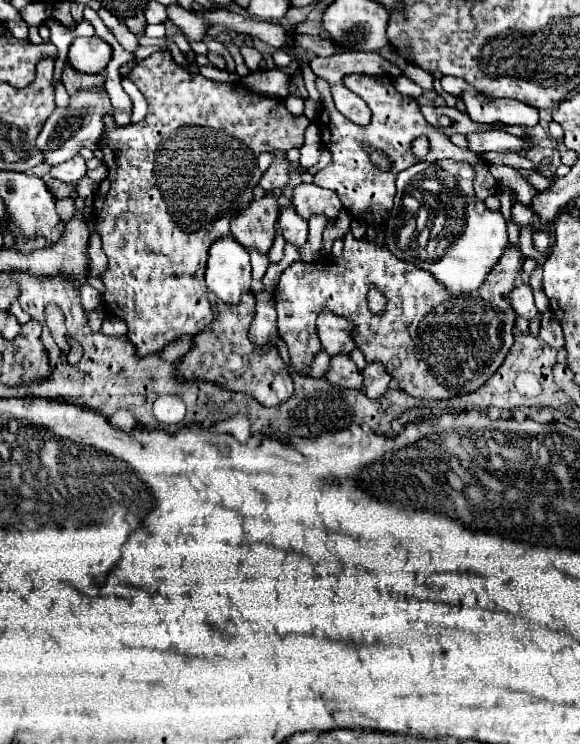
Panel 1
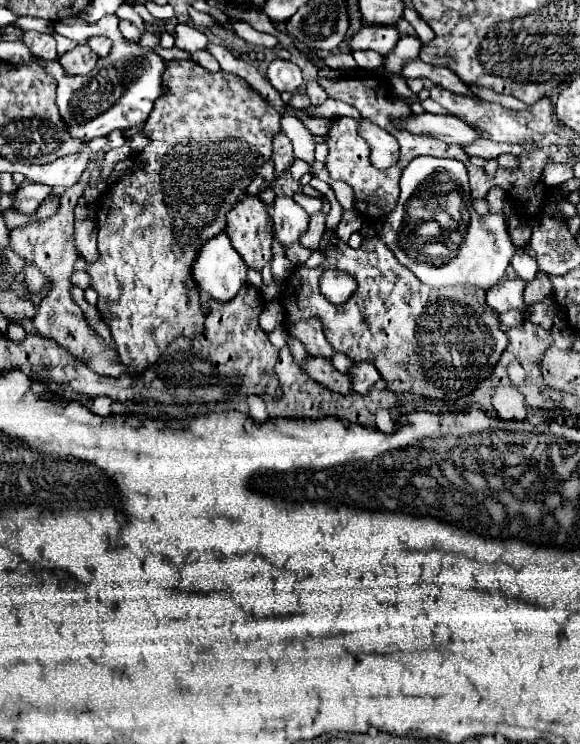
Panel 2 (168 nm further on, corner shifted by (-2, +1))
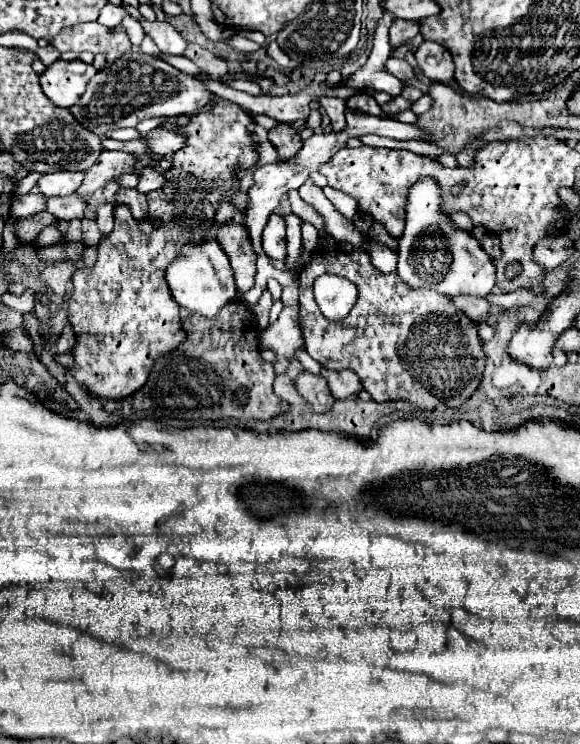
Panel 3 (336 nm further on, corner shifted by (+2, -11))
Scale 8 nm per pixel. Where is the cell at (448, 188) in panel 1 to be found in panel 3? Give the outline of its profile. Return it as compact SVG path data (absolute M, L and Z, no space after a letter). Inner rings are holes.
M432 178L418 180L408 192L406 232L398 240L398 276L412 288L430 288L448 296L488 296L496 284L496 268L492 258L482 250L476 238L448 222L450 218L440 212L440 186L436 186ZM434 236L440 236L446 246L422 244L426 238Z

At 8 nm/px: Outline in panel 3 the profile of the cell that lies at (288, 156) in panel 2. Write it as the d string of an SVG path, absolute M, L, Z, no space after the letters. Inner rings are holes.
M280 122L276 128L272 128L268 132L268 136L270 136L270 142L278 148L280 158L284 158L284 160L288 156L294 156L302 148L300 132L296 128L292 128L290 124L286 124L286 122Z

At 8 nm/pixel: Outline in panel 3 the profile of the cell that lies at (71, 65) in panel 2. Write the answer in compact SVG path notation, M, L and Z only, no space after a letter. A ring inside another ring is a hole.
M56 60L40 76L40 86L56 106L72 108L80 102L90 78L96 72L98 70L92 64L84 64L82 60Z

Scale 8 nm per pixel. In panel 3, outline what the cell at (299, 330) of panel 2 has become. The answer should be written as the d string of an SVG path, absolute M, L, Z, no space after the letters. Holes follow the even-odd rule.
M286 306L278 320L268 324L258 336L260 350L272 350L278 356L294 358L294 352L304 344L302 332L298 326L298 318L294 316L294 308Z

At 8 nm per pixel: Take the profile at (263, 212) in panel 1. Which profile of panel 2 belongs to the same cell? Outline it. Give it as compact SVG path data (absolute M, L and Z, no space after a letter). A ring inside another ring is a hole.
M244 196L228 212L226 232L244 262L262 270L272 258L272 224L266 204L258 196Z

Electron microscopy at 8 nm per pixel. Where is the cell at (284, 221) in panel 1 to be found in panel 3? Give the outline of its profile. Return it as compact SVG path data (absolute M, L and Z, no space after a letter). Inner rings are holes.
M272 214L264 232L262 232L262 244L264 252L272 260L284 260L286 258L286 224L284 218L278 214Z

